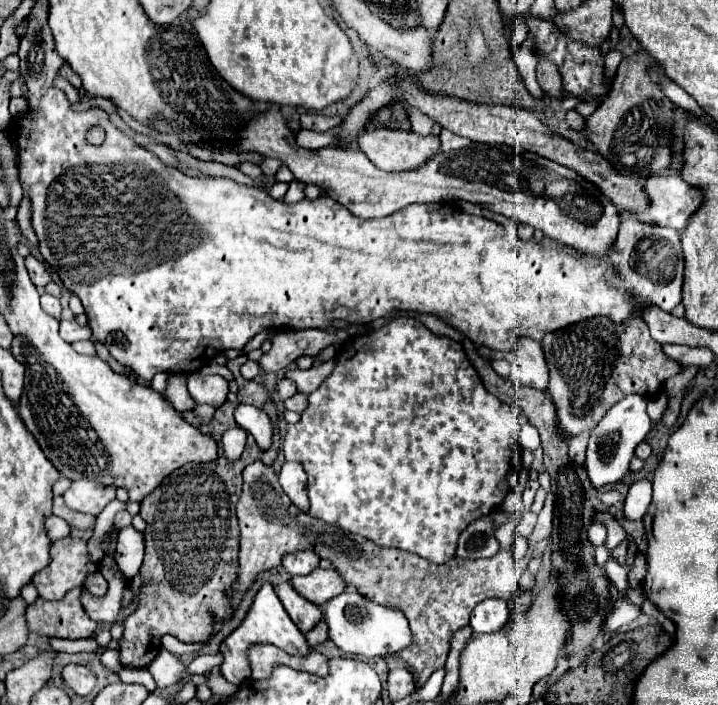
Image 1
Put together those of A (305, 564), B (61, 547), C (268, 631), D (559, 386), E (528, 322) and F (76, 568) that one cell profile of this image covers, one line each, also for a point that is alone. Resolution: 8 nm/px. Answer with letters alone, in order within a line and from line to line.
A
B F
C
D
E

